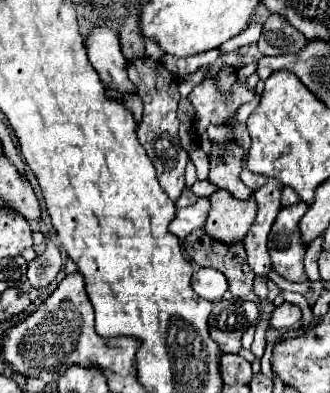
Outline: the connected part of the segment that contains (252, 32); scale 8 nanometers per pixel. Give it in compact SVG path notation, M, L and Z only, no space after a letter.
M252 23L252 25L250 25L248 29L244 29L234 41L224 43L220 49L222 49L222 51L234 51L234 49L240 49L240 47L244 47L244 45L248 45L248 43L258 43L260 31L262 31L262 25Z

